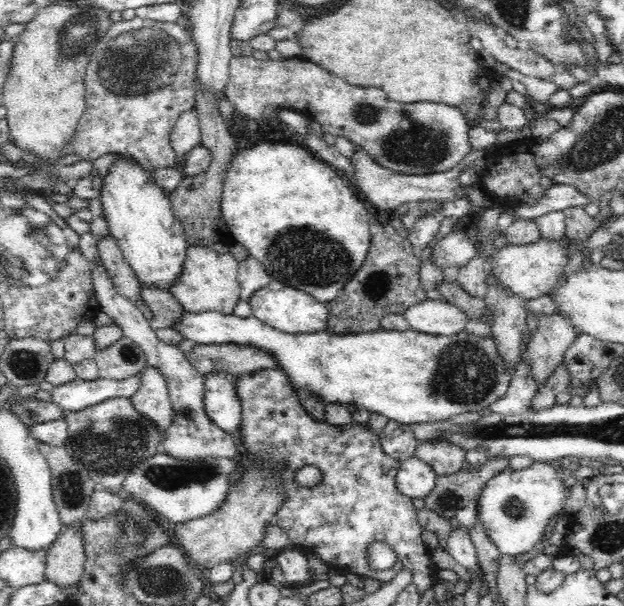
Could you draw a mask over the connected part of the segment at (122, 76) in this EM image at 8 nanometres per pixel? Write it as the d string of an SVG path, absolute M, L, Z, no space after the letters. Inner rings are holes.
M136 17L112 23L93 49L84 81L85 110L77 124L75 138L65 144L64 155L75 153L81 160L94 161L103 154L125 154L145 170L175 167L176 154L170 136L177 118L195 107L198 50L191 34L179 23Z

